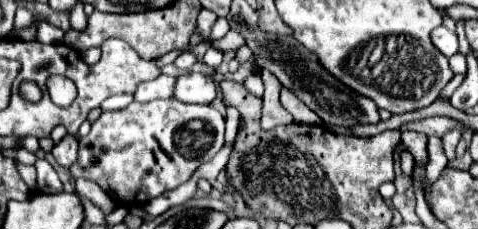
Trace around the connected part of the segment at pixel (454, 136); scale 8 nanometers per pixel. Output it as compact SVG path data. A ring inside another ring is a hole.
M453 128L451 132L443 134L443 144L445 144L445 152L447 152L449 160L455 158L455 146L457 146L459 140L461 140L461 130L459 128Z

